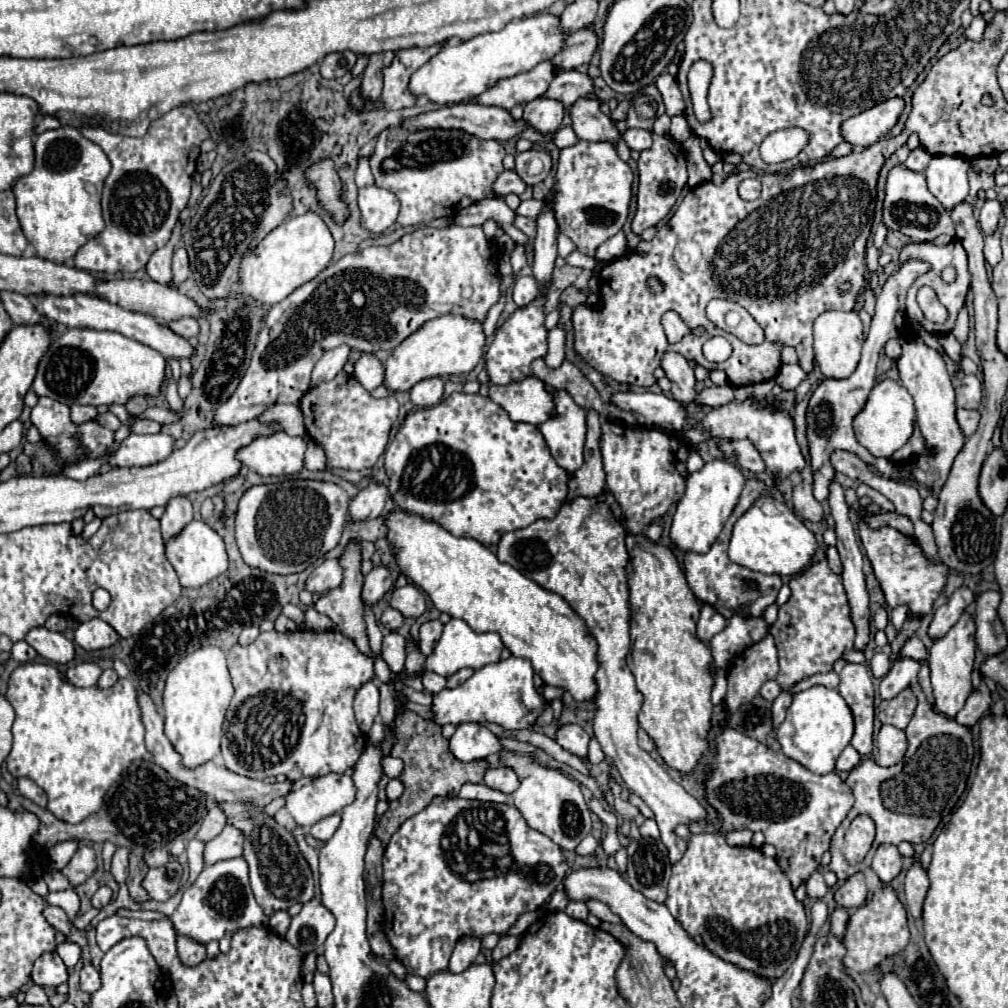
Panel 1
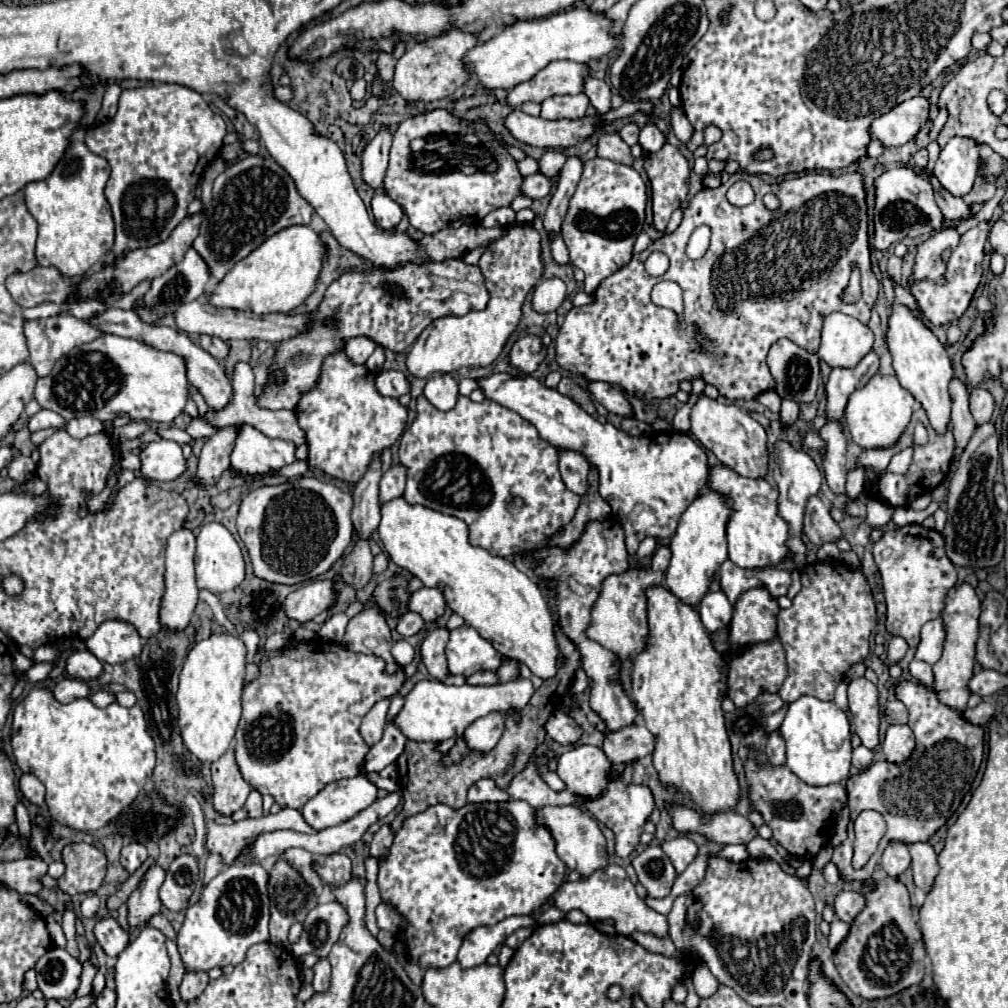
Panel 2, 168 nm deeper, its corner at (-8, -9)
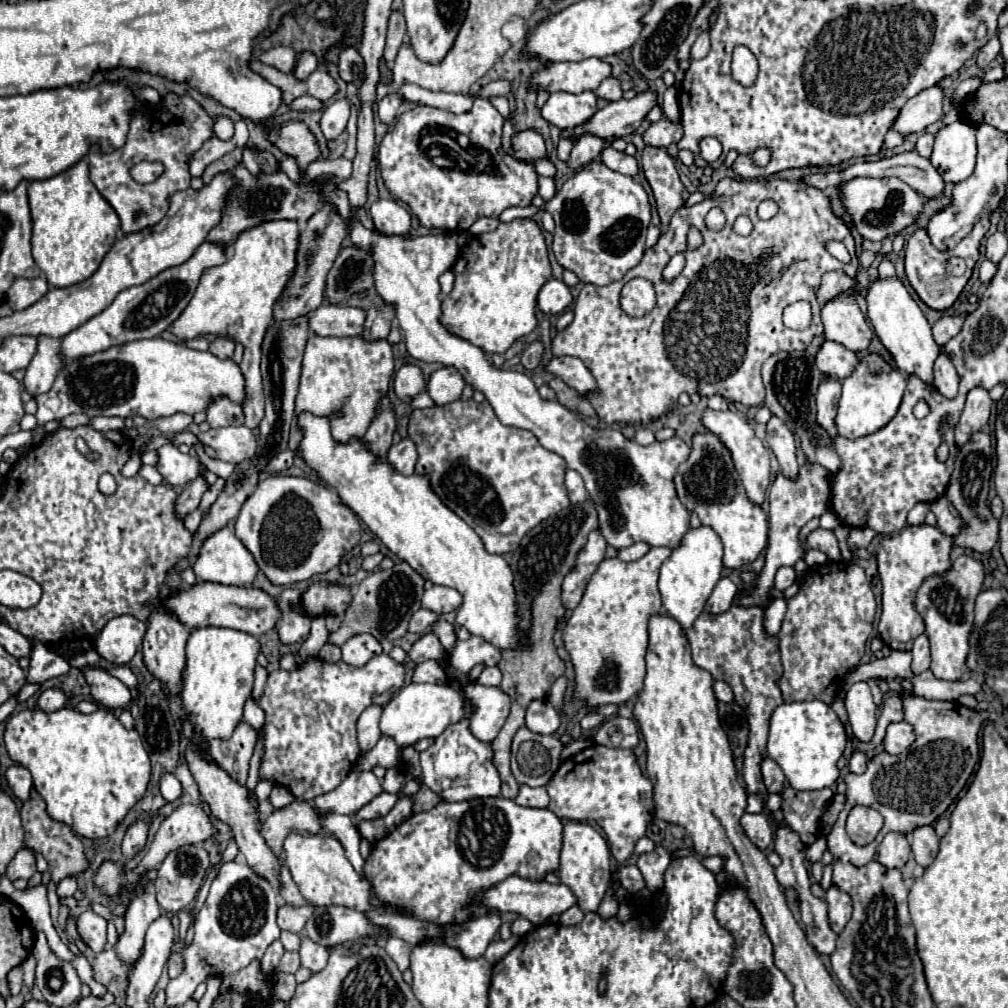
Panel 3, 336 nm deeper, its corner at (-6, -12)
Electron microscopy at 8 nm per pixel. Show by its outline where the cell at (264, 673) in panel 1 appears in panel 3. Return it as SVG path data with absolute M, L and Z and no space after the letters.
M379 654L379 656L371 658L371 662L367 662L365 666L359 666L359 668L357 668L357 666L349 666L349 664L345 664L343 660L339 660L339 662L323 662L323 660L315 658L315 660L311 660L311 662L299 664L295 670L275 670L275 672L271 672L269 678L267 678L265 690L263 690L261 698L259 698L259 708L265 712L265 726L263 726L263 730L257 732L257 736L263 738L263 758L261 758L259 778L261 778L261 780L269 780L269 782L273 782L273 784L279 784L279 786L287 788L287 790L295 796L297 802L311 802L311 800L317 798L319 794L325 794L325 792L333 790L335 786L339 786L339 782L343 782L343 780L347 778L347 774L351 772L353 764L357 762L357 758L359 758L359 754L361 754L359 742L357 742L357 730L355 730L357 718L361 716L361 712L363 712L365 708L369 708L369 706L373 706L373 704L379 704L381 700L385 700L385 698L381 698L381 694L389 694L389 696L391 696L391 694L395 694L403 684L405 684L405 668L403 668L403 664L391 660L387 654Z

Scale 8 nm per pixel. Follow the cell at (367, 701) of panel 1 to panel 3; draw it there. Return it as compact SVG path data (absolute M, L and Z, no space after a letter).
M369 706L357 720L357 738L359 738L359 748L363 752L371 750L381 738L381 730L379 730L381 712L383 712L381 706Z

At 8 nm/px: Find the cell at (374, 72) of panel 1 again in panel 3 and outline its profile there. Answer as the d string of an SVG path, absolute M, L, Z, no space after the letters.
M391 12L389 30L387 30L387 44L385 44L385 54L383 54L389 68L393 68L393 62L395 62L395 56L397 56L401 44L403 44L405 32L407 32L407 28L405 28L403 14L401 12Z

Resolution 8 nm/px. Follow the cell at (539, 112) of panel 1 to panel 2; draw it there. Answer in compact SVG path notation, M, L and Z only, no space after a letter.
M585 93L579 95L553 95L545 99L541 107L543 119L579 119L585 117L589 107L589 97Z

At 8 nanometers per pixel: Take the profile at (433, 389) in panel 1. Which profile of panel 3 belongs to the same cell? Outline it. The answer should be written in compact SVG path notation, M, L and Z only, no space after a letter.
M439 368L431 374L431 378L427 382L427 394L431 396L431 400L437 406L445 406L445 404L459 400L463 386L465 386L465 382L457 370Z

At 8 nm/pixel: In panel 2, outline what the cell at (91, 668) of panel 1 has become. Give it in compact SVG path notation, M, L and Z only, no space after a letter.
M63 679L53 687L53 697L59 703L71 703L79 697L89 697L89 687L81 679Z

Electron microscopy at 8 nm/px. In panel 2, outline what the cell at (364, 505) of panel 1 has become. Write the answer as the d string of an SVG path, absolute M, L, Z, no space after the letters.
M401 463L397 465L391 465L385 473L383 473L383 479L381 479L381 489L379 489L379 501L385 503L385 501L391 501L399 495L403 495L405 491L405 481L407 481L407 471Z

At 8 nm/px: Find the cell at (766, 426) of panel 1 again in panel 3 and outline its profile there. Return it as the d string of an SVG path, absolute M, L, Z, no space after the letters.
M805 462L803 466L799 466L799 474L795 478L787 478L783 474L777 474L771 492L769 492L769 544L767 544L767 554L765 554L765 566L757 576L757 582L747 588L739 600L737 606L741 608L751 608L751 606L759 606L759 608L767 608L771 604L771 588L773 588L773 578L775 572L781 566L795 566L799 560L805 558L805 550L803 544L799 540L799 532L801 528L815 516L823 516L827 510L831 510L831 474L827 474L827 470L823 470L823 466L815 464L815 462Z

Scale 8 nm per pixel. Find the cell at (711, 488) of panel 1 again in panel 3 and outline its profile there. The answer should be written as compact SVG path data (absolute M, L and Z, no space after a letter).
M711 526L689 528L681 538L681 544L663 562L659 576L659 592L663 598L665 612L673 616L683 628L689 628L697 616L703 612L707 598L711 596L715 584L723 570L723 544Z

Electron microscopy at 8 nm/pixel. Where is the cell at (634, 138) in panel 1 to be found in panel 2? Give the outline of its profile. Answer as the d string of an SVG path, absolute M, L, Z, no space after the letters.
M645 125L639 133L639 145L643 147L643 151L655 153L665 145L665 135L655 127L655 125Z

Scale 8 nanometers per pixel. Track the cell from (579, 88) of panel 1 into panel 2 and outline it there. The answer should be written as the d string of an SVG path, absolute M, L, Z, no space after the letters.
M589 77L585 81L585 95L589 97L597 113L607 113L611 109L611 87L603 79Z

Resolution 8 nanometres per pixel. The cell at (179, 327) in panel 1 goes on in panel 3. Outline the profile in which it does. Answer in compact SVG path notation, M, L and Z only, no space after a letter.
M217 338L209 344L209 352L221 360L227 360L233 356L235 350L235 342L231 338Z

